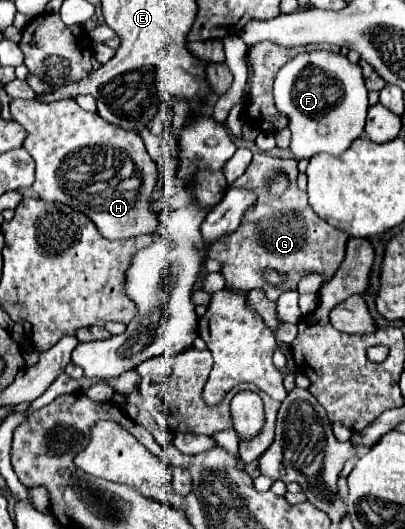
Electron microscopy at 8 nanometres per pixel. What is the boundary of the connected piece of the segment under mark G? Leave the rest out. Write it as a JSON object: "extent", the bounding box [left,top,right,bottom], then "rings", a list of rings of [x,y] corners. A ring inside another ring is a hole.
{"extent":[209,154,347,300],"rings":[[[255,154],[249,168],[243,176],[239,176],[229,188],[247,188],[255,190],[259,194],[255,206],[243,214],[243,222],[235,230],[235,246],[219,246],[209,248],[209,258],[215,258],[221,262],[221,274],[225,278],[225,288],[249,292],[249,290],[263,290],[267,298],[277,300],[283,292],[295,290],[297,282],[305,278],[307,274],[321,274],[327,282],[335,270],[339,268],[343,256],[345,256],[345,242],[347,234],[343,230],[333,228],[331,224],[323,222],[311,210],[307,202],[307,192],[301,192],[297,186],[297,162],[293,158],[275,158],[269,154]],[[271,170],[285,170],[291,184],[279,198],[267,196],[267,192],[259,190],[263,184],[263,178],[271,174]],[[263,268],[275,268],[279,272],[287,274],[287,282],[281,288],[273,288],[261,280]]]}

